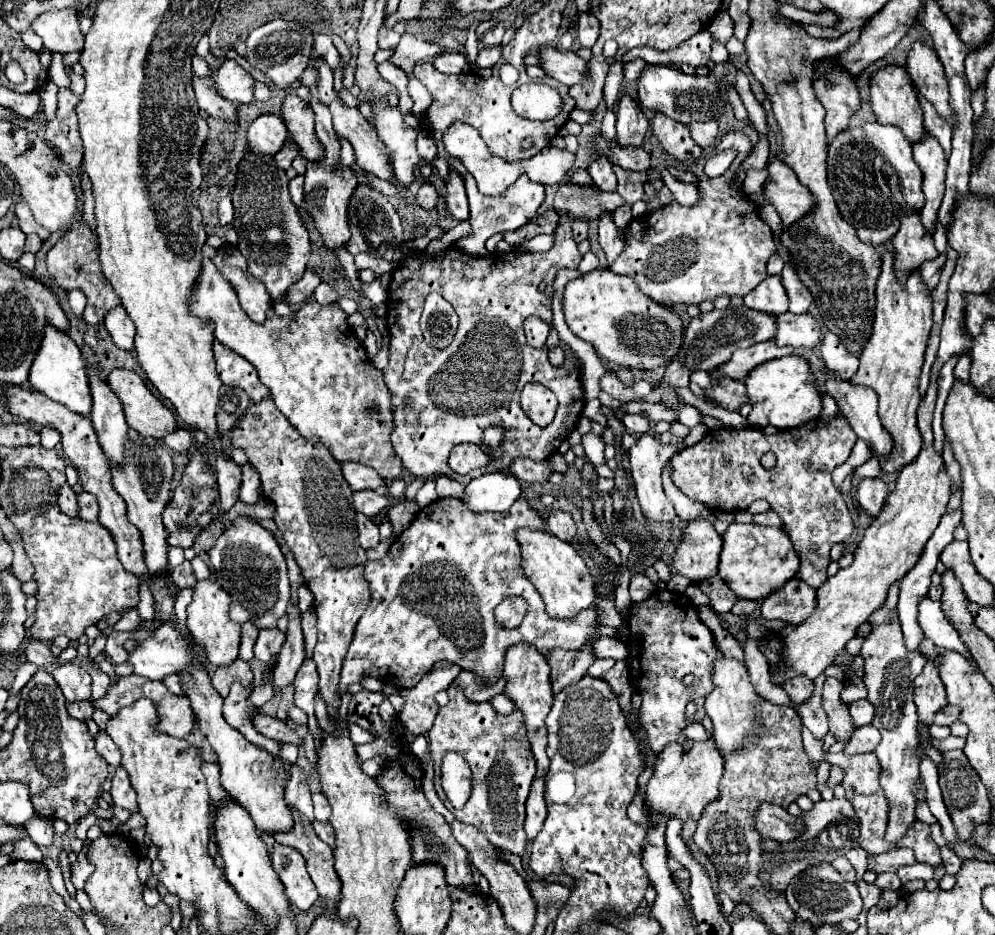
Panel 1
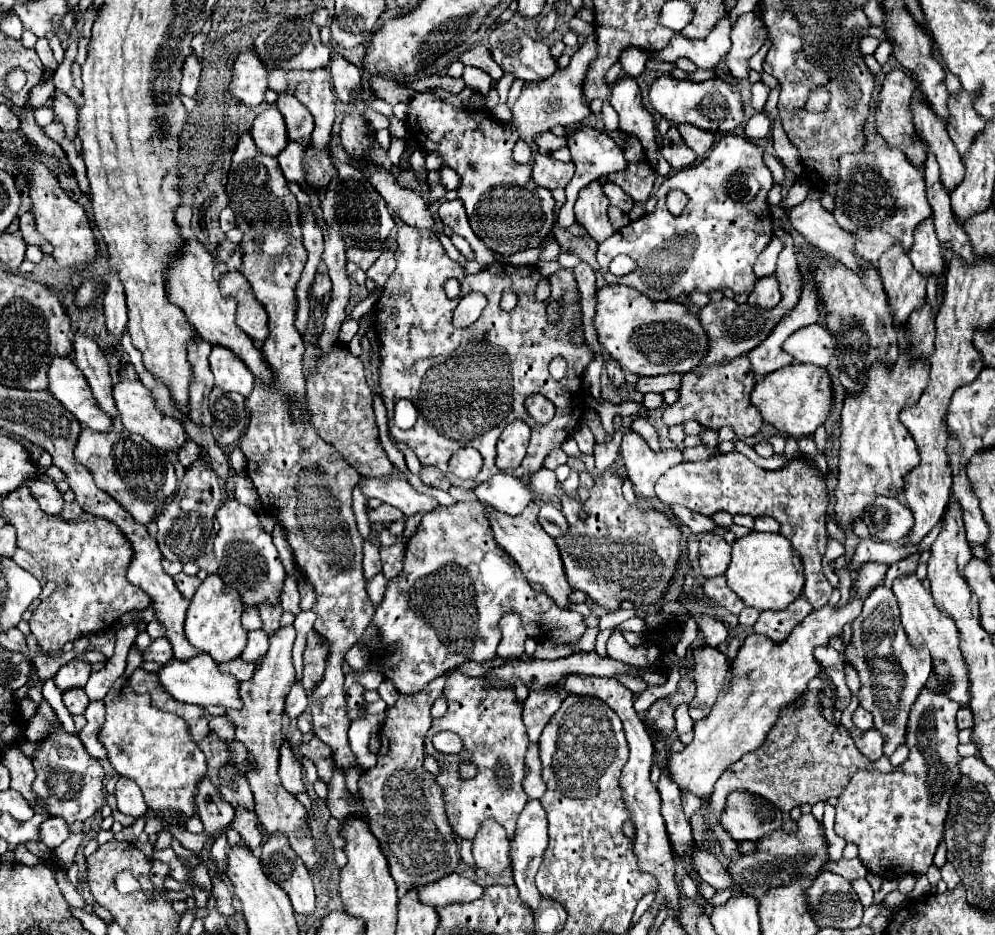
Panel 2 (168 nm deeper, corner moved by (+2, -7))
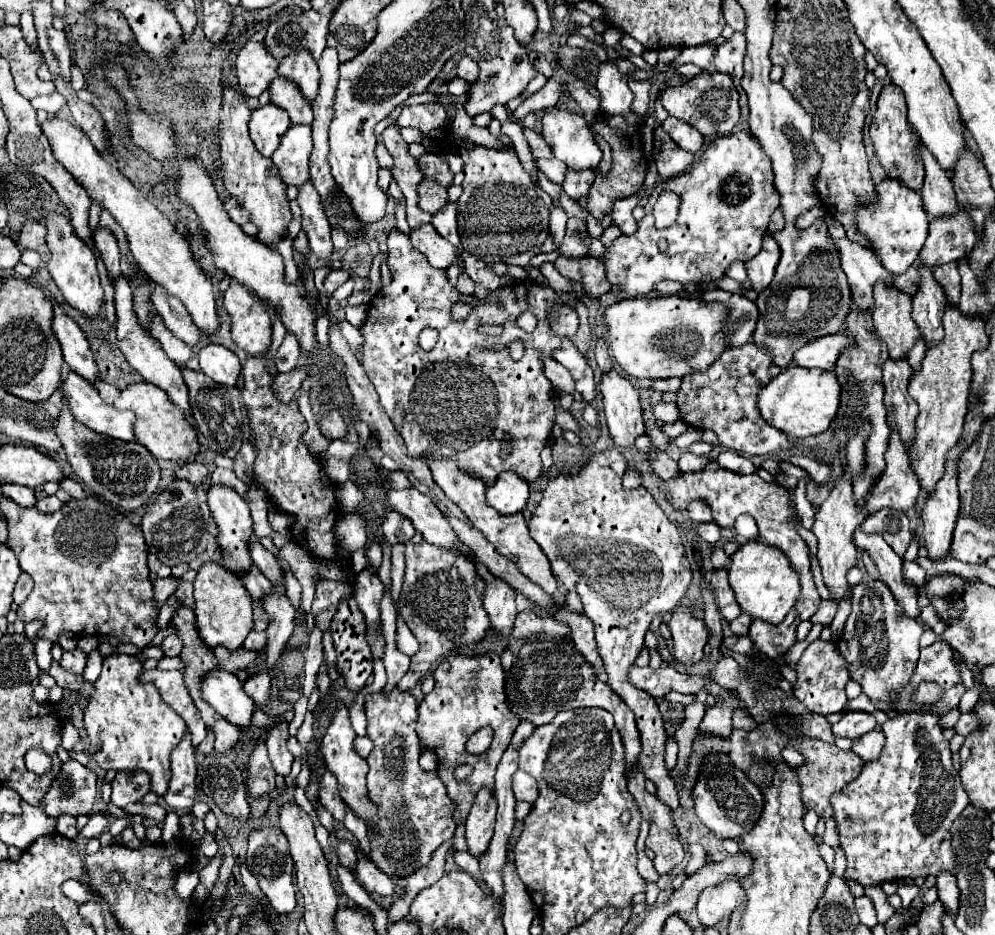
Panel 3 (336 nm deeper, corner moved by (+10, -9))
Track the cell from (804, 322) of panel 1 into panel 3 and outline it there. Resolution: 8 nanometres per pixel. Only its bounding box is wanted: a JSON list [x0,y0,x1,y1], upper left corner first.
[793,333,849,371]

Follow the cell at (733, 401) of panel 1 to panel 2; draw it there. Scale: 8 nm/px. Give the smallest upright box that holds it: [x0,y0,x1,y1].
[663,355,763,437]

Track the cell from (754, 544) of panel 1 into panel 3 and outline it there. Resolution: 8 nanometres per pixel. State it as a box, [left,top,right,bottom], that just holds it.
[727,541,799,623]

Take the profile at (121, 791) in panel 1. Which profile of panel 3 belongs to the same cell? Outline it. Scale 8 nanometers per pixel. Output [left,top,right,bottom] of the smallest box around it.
[111,771,149,809]

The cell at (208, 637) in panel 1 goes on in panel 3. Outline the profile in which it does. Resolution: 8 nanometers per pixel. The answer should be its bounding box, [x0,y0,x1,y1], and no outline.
[195,563,253,649]

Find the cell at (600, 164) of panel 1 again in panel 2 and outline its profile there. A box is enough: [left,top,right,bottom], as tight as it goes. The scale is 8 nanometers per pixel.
[603,181,635,213]

